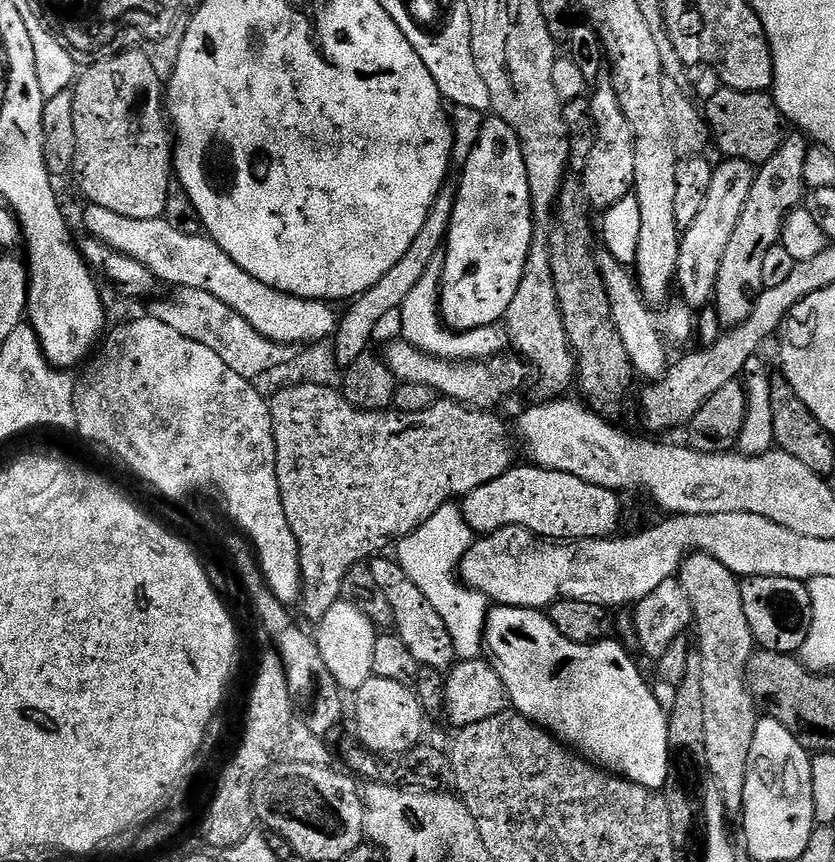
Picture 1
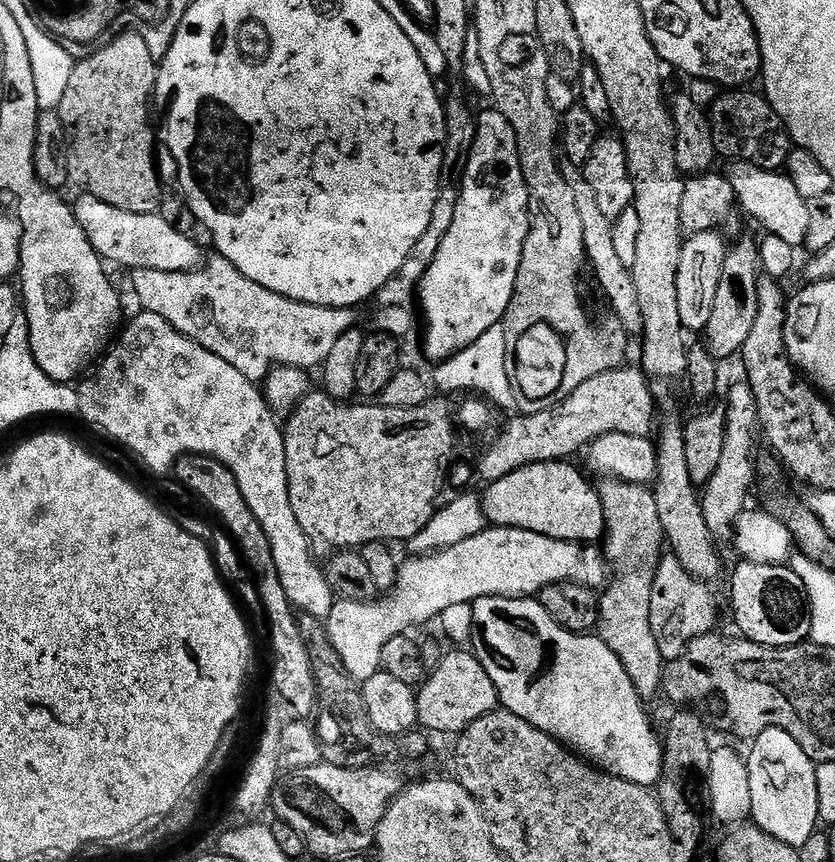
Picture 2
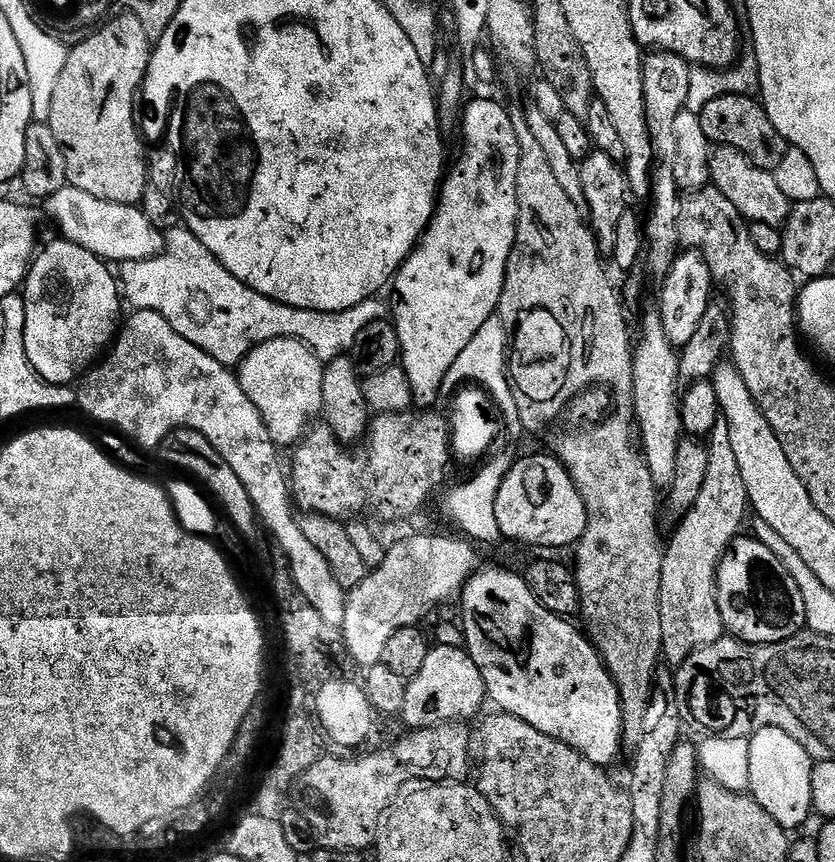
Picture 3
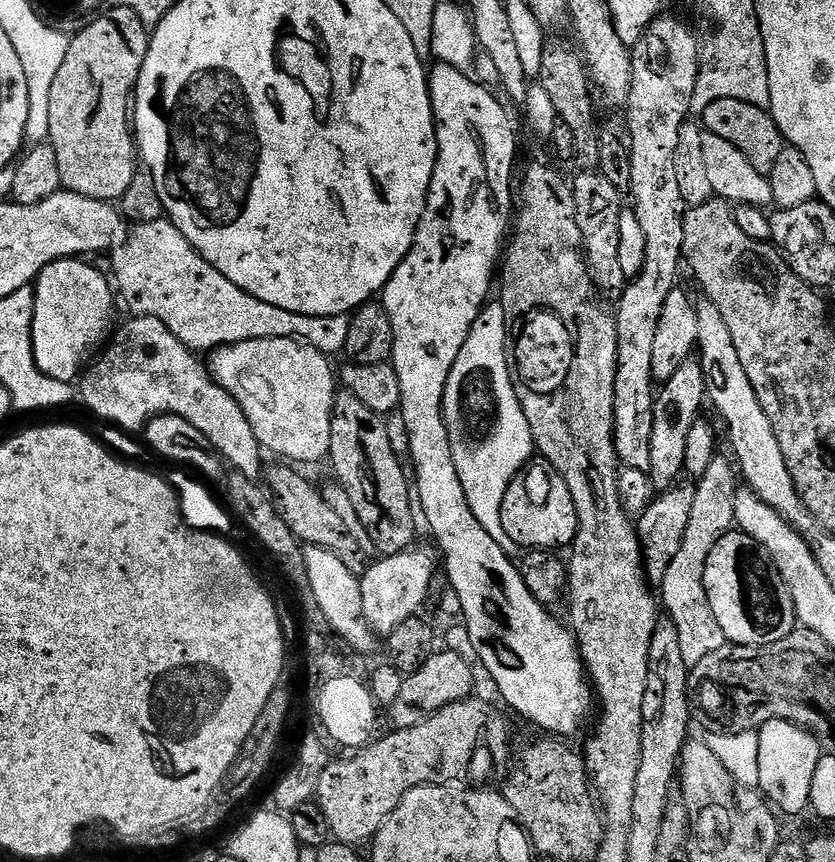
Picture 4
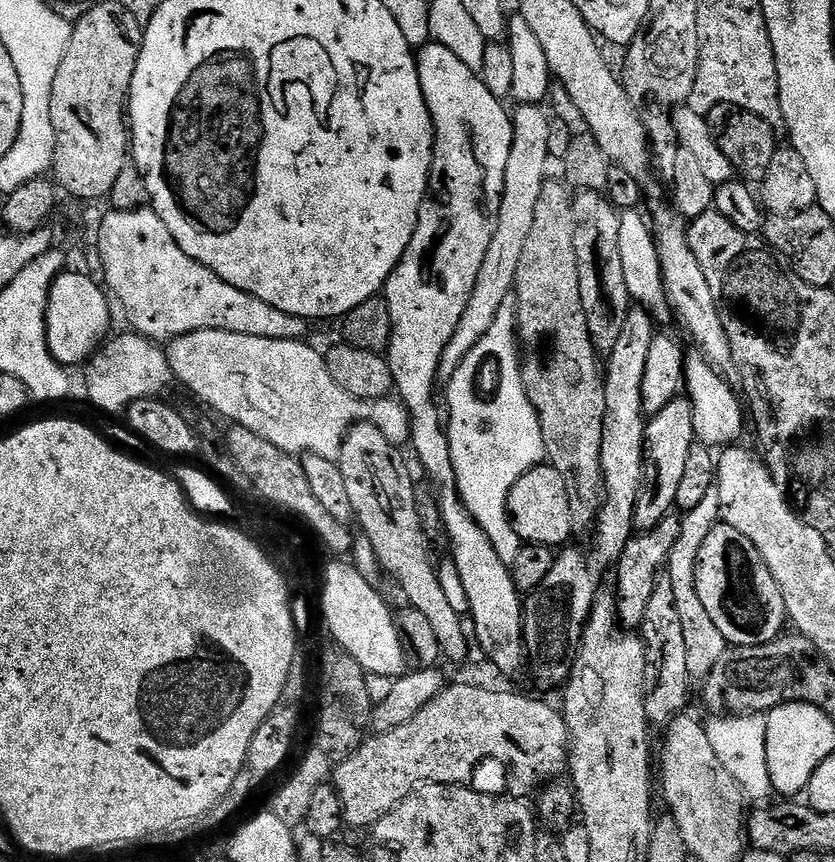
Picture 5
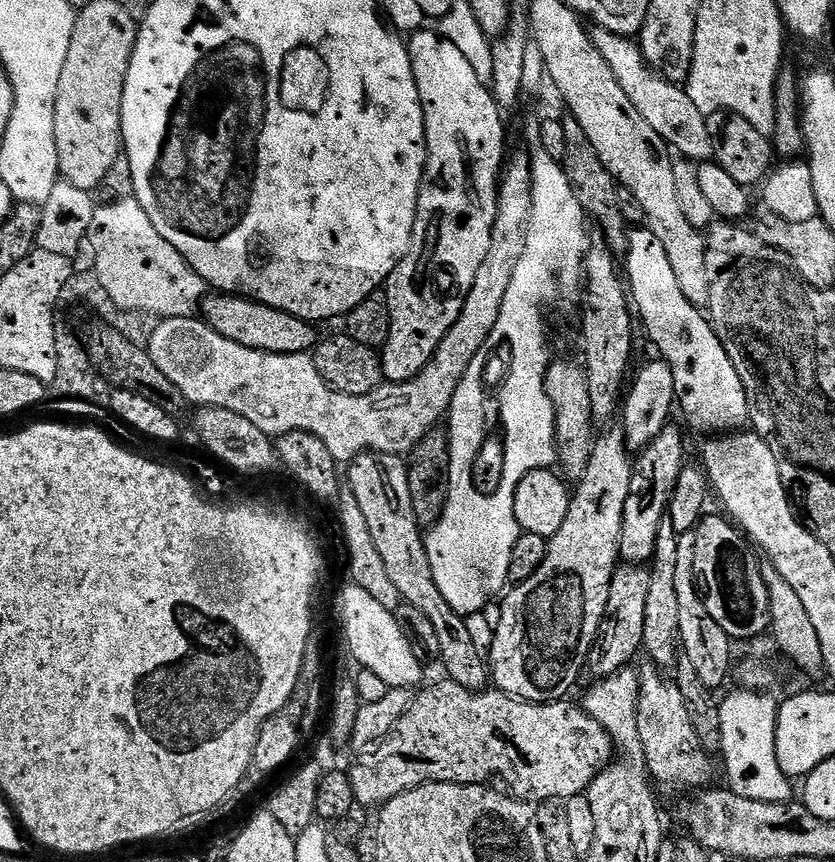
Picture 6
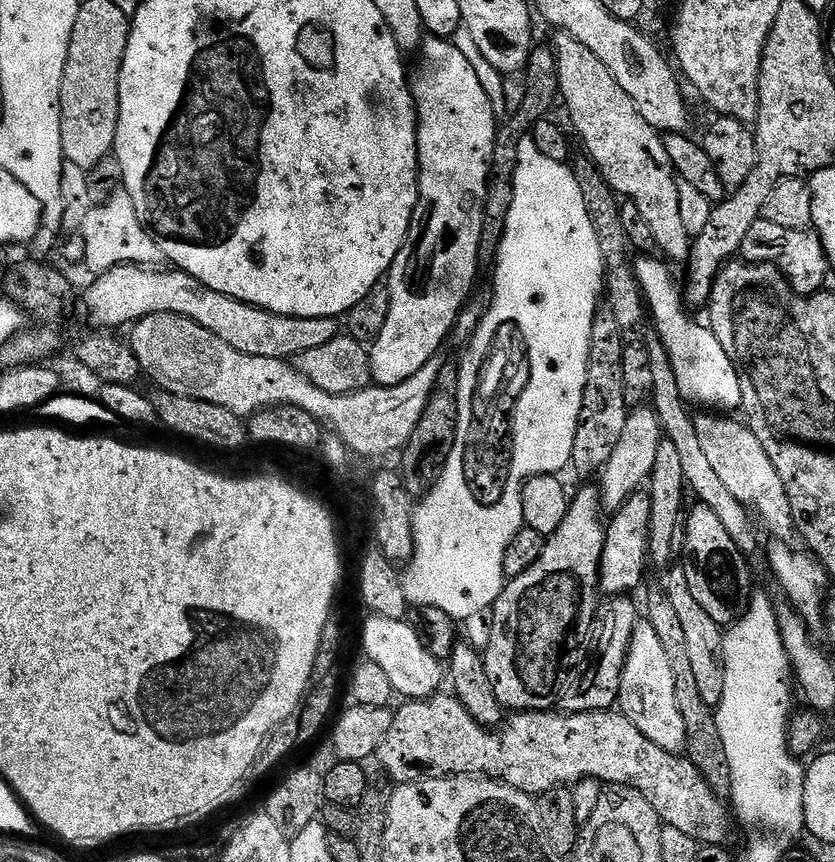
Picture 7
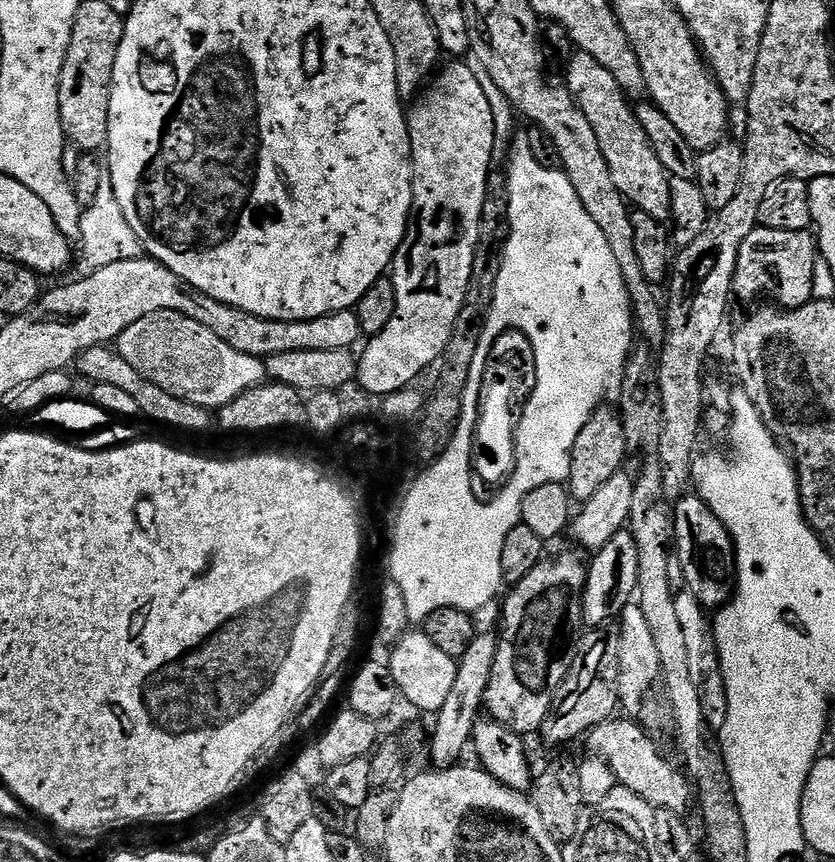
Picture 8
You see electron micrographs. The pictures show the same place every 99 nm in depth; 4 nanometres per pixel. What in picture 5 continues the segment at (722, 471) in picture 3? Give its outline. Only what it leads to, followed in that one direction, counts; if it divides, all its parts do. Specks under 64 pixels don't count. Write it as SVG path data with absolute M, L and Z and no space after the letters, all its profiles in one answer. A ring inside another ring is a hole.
M710 491L693 509L685 511L680 521L678 542L674 542L674 550L670 550L670 558L666 565L666 575L670 578L674 598L678 601L678 615L682 617L682 631L686 637L686 666L690 670L693 681L703 682L711 677L714 666L718 666L718 658L727 652L730 645L722 638L722 630L714 626L714 621L702 606L702 598L698 598L696 589L696 563L698 550L702 550L702 542L716 524L721 523L719 494Z

